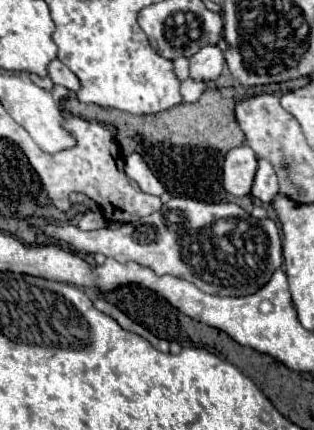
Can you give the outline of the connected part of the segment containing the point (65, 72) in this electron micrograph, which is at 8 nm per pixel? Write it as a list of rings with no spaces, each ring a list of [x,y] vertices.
[[[54,59],[54,61],[48,65],[48,77],[50,77],[56,85],[64,85],[64,87],[70,89],[70,91],[78,91],[78,87],[80,87],[78,77],[76,77],[60,59]]]

